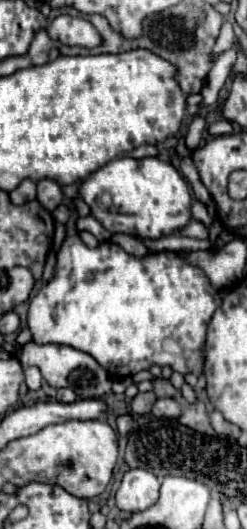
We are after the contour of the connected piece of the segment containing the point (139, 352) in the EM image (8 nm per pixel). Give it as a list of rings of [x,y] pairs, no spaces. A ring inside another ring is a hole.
[[[78,234],[66,236],[64,244],[60,246],[60,250],[58,250],[58,254],[56,254],[54,276],[40,288],[40,292],[32,298],[30,308],[28,308],[28,328],[30,328],[30,332],[32,332],[32,340],[36,340],[38,344],[64,344],[64,346],[72,346],[72,348],[76,348],[76,350],[88,352],[88,354],[92,354],[104,368],[108,368],[110,376],[114,376],[114,378],[132,376],[132,374],[140,372],[142,368],[144,368],[144,370],[150,368],[152,364],[158,364],[158,366],[166,366],[166,364],[168,364],[168,366],[172,366],[172,370],[176,370],[176,372],[182,372],[182,374],[194,372],[196,376],[200,376],[202,370],[204,370],[204,358],[202,358],[202,352],[200,352],[200,348],[202,348],[202,344],[204,344],[204,340],[206,340],[204,330],[206,330],[206,326],[208,326],[208,322],[210,322],[214,310],[220,306],[222,298],[220,298],[220,294],[210,286],[208,278],[204,276],[204,272],[202,272],[200,268],[190,266],[190,264],[186,264],[186,262],[180,266],[180,264],[176,264],[176,262],[180,262],[180,260],[178,260],[178,254],[174,254],[174,252],[164,252],[164,254],[158,252],[158,254],[148,254],[148,256],[144,256],[144,258],[134,258],[134,256],[126,254],[120,246],[110,244],[110,242],[102,242],[98,248],[88,248],[88,246],[80,240]]]

